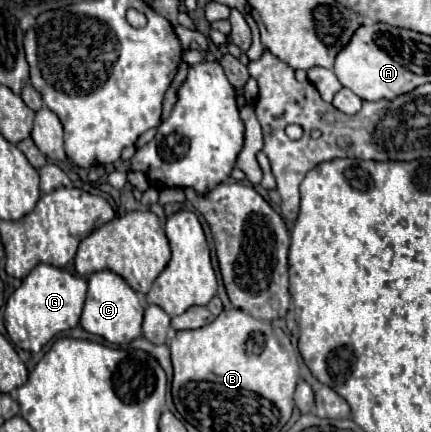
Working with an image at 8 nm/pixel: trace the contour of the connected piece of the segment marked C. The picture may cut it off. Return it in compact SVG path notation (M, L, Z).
M102 270L88 278L88 294L80 318L80 326L86 332L102 336L110 344L126 346L138 336L142 336L142 322L144 322L144 304L140 302L138 294L124 282L122 276L110 270Z

